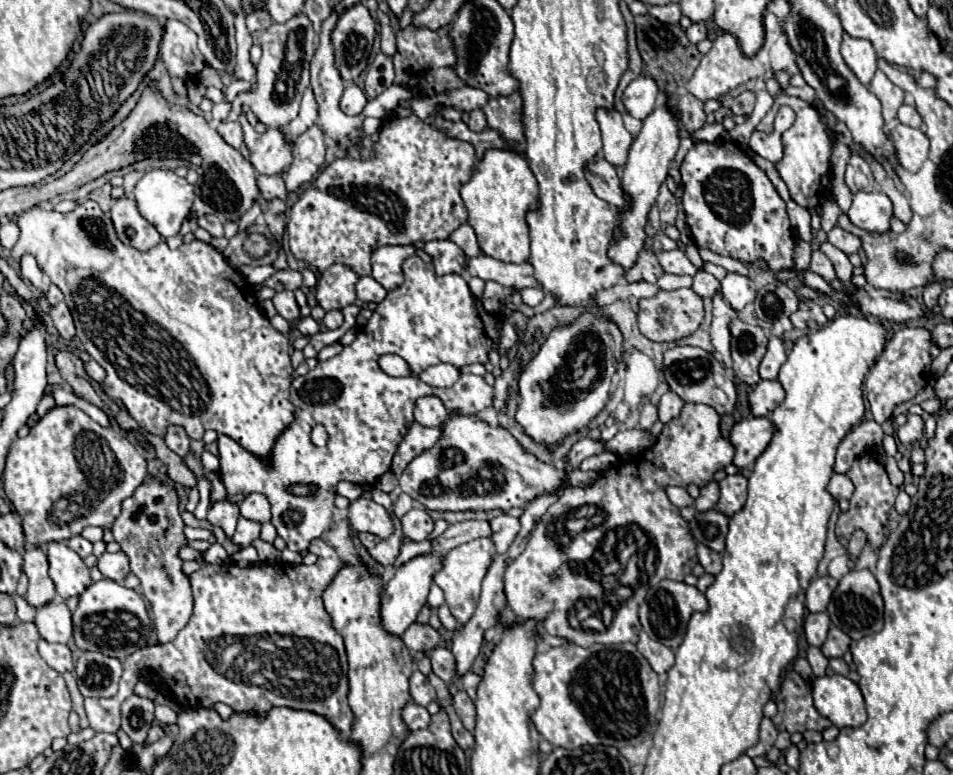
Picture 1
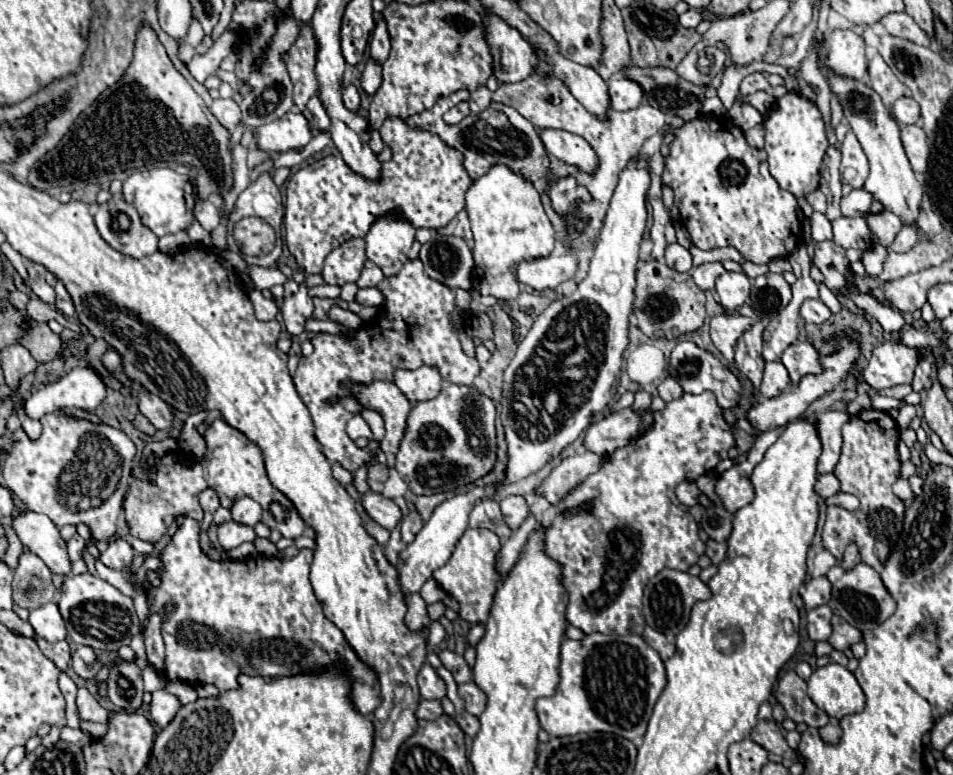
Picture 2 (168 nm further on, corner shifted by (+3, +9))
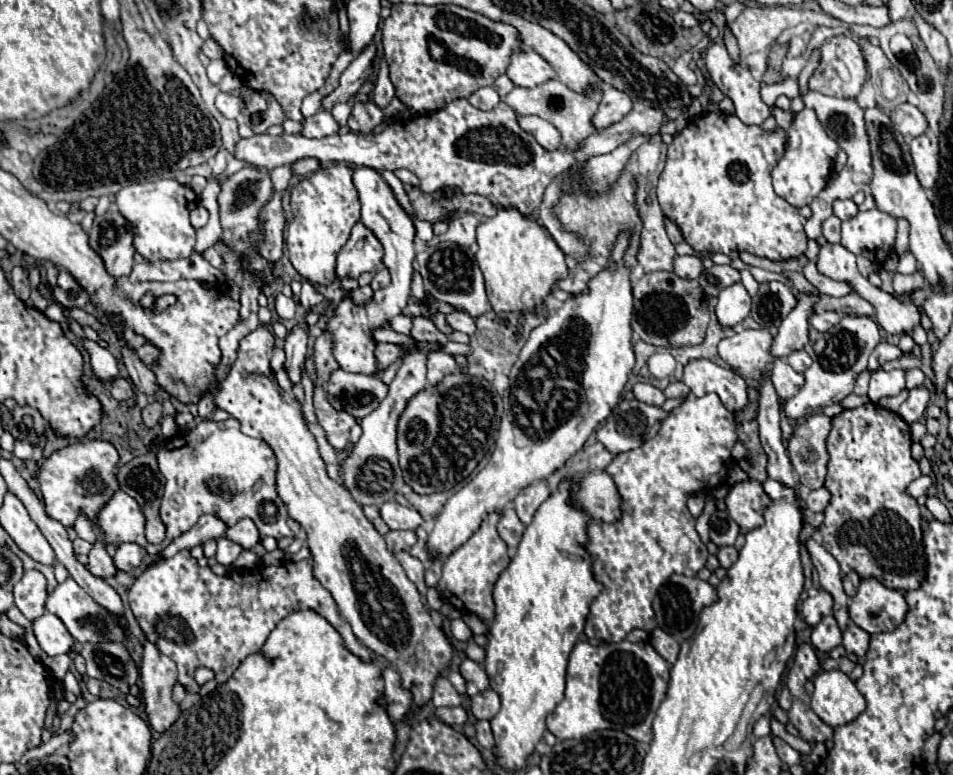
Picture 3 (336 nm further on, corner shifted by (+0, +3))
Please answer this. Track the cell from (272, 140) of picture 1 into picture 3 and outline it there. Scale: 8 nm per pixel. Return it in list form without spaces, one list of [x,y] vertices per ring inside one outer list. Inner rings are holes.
[[[317,111],[315,115],[303,119],[303,129],[299,131],[299,135],[307,137],[307,139],[321,139],[321,137],[333,135],[337,131],[339,131],[339,125],[331,117],[331,113]]]

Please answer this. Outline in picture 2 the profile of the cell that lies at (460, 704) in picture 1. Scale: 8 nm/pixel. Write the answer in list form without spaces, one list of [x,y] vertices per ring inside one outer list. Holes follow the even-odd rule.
[[[474,681],[458,685],[458,691],[460,691],[460,695],[466,701],[466,711],[468,713],[480,715],[484,711],[484,707],[486,707],[486,695],[484,695],[484,691],[480,691],[480,687],[476,687]]]

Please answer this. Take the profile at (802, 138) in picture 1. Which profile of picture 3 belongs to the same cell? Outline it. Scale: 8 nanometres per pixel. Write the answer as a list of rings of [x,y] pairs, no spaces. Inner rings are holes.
[[[807,107],[799,113],[795,113],[793,123],[785,133],[787,133],[785,153],[771,173],[775,193],[779,197],[783,197],[785,201],[789,201],[793,207],[811,205],[811,201],[819,195],[819,191],[827,185],[827,181],[831,177],[831,167],[833,167],[833,159],[839,151],[839,145],[825,133],[815,111],[807,109]]]

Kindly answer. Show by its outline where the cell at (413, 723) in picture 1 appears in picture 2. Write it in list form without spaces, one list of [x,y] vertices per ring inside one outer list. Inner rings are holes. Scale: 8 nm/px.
[[[422,699],[418,709],[416,709],[416,717],[418,719],[438,719],[444,713],[440,701],[426,701]]]

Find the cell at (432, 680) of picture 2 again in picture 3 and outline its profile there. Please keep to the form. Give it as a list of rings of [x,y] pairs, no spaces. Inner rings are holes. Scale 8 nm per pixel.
[[[439,675],[435,679],[435,687],[433,687],[433,705],[435,707],[457,707],[461,705],[461,697],[455,691],[455,687],[449,683],[447,677]]]

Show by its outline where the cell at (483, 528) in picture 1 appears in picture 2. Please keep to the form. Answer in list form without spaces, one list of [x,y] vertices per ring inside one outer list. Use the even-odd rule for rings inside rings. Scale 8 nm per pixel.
[[[492,499],[478,503],[474,507],[474,511],[470,513],[470,527],[486,527],[486,529],[494,531],[502,541],[506,541],[512,535],[512,529],[504,523],[500,505]]]

